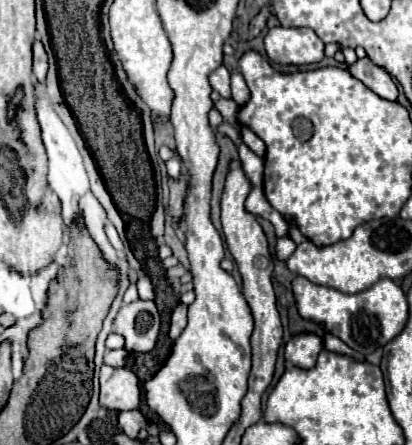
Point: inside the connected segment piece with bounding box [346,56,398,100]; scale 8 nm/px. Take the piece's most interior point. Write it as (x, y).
(375, 77)

